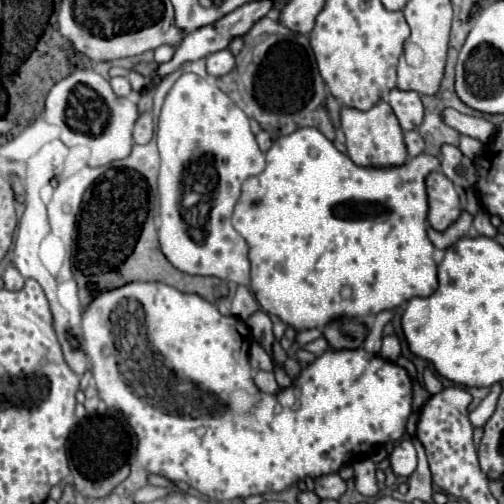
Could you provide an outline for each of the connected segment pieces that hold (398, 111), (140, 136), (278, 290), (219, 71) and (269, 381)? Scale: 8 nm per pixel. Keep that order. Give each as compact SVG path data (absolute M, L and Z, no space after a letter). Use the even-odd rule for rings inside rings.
M390 90L384 94L384 102L388 102L402 126L404 132L416 130L422 124L424 108L422 100L416 92L402 92L402 90Z
M146 112L138 118L136 126L134 126L134 142L136 144L148 144L154 132L154 124L152 124L152 116Z
M300 128L288 136L278 138L272 148L266 152L266 168L262 174L252 176L244 182L242 186L242 198L236 204L234 210L234 228L244 236L244 240L250 244L250 264L252 264L252 282L250 282L250 290L256 296L260 308L266 314L274 314L278 316L284 324L292 326L296 332L302 330L310 330L310 328L318 328L324 330L324 326L340 316L350 316L350 318L366 318L366 316L374 316L382 310L388 308L396 308L404 302L408 302L414 296L430 296L436 286L436 262L432 260L432 242L428 240L427 230L429 224L427 221L428 200L426 194L426 176L432 170L440 170L440 160L436 156L430 154L418 154L416 158L410 158L404 166L398 168L362 168L356 166L346 154L338 152L334 148L334 144L320 134L316 128ZM348 286L352 290L350 298L342 298L342 288Z
M228 50L214 52L214 54L210 54L206 58L206 68L208 68L208 74L212 78L224 76L224 74L228 74L234 68L234 56Z
M260 370L260 372L254 376L254 382L256 382L256 386L258 386L262 392L266 392L266 394L274 394L274 392L278 390L278 384L276 384L272 372Z

